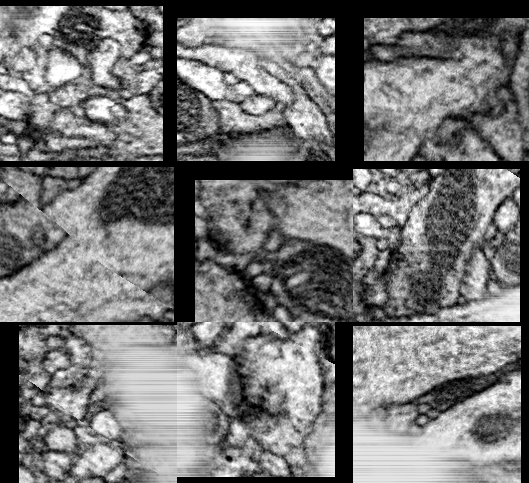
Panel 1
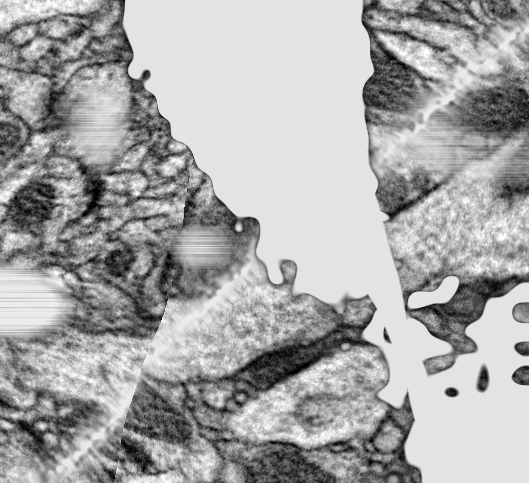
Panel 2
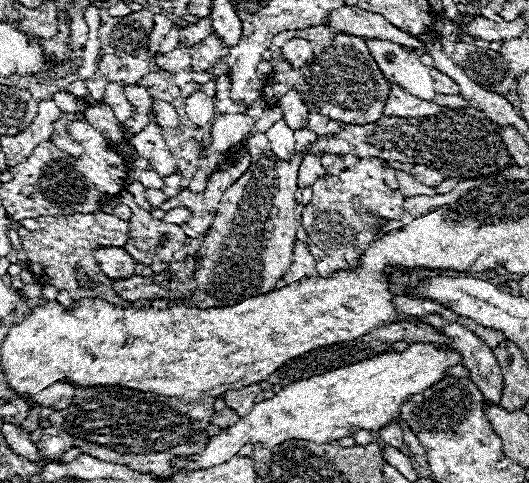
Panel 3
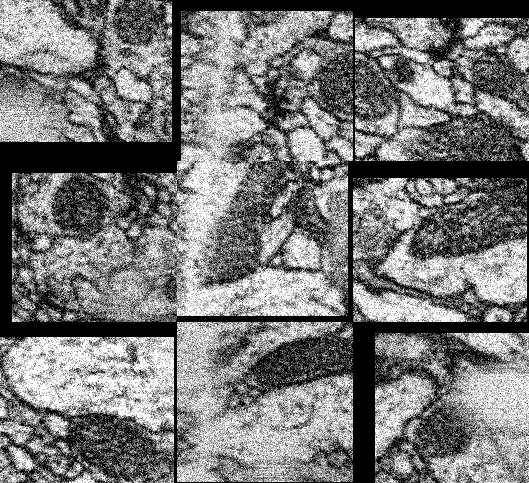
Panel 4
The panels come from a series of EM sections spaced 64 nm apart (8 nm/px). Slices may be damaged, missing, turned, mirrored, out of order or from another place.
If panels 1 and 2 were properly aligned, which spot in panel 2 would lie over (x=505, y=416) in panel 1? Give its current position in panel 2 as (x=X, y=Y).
(x=330, y=396)

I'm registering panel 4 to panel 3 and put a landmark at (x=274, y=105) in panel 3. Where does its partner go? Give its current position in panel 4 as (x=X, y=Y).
(x=291, y=109)

